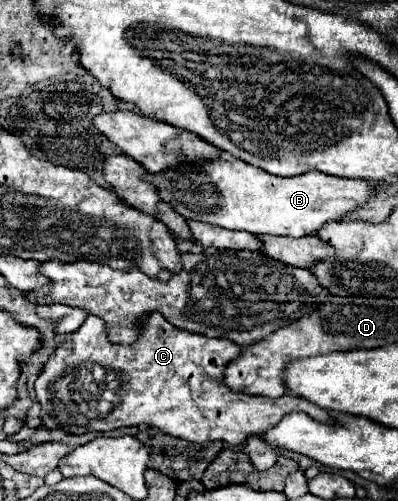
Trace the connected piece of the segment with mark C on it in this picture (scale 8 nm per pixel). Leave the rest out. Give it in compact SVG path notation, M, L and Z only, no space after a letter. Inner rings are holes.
M157 311L145 316L142 324L141 336L137 342L127 345L109 344L109 336L105 336L105 320L99 320L99 316L89 316L77 332L73 332L63 344L57 346L55 354L47 360L41 376L35 382L45 428L49 430L63 428L71 434L85 434L93 430L105 432L105 430L115 430L119 426L149 424L189 442L223 440L233 446L243 446L249 436L253 434L263 436L289 412L305 412L319 422L333 420L329 410L295 394L283 394L281 398L271 400L261 396L237 394L229 390L223 382L225 368L229 366L229 362L235 360L235 356L243 352L243 348L239 344L233 344L233 340L209 338L179 330L171 326ZM97 366L101 368L99 374L93 372Z

